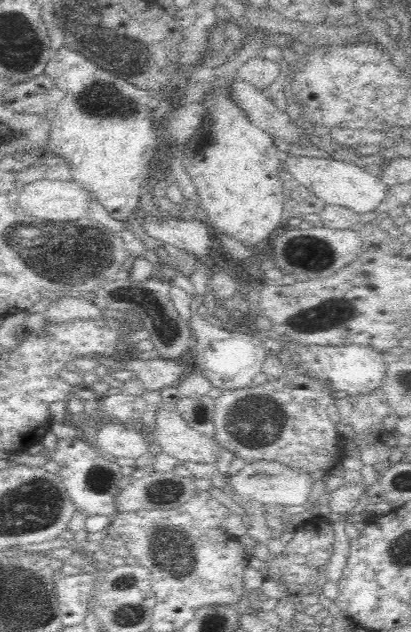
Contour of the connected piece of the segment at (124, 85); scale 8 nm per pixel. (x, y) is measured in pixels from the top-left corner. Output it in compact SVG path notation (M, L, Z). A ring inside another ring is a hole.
M65 47L55 52L51 58L51 61L48 63L48 66L45 67L44 75L49 76L49 79L53 80L53 83L57 86L57 88L63 91L66 95L62 104L50 114L50 121L52 123L48 136L48 144L46 147L48 153L54 156L63 156L63 160L61 161L71 166L70 172L72 175L72 180L75 180L77 183L83 185L83 188L85 188L89 194L93 194L93 196L95 196L93 199L101 202L111 217L115 218L115 220L122 220L123 222L127 219L133 218L133 214L135 214L137 206L139 206L139 198L141 198L141 182L148 177L151 166L155 162L157 150L159 148L159 138L156 132L156 127L154 126L153 110L160 106L160 96L153 91L151 92L149 90L140 90L139 88L135 88L133 84L129 84L129 82L126 82L119 77L115 78L113 74L103 71L91 60L88 60L83 54Z

